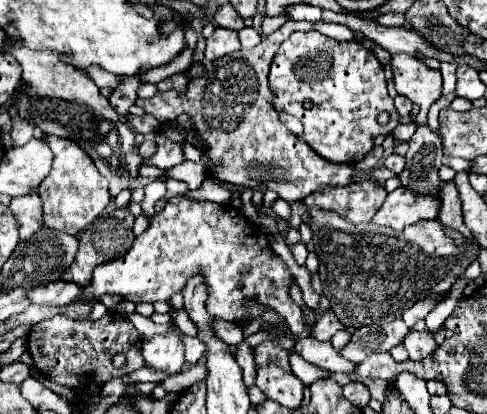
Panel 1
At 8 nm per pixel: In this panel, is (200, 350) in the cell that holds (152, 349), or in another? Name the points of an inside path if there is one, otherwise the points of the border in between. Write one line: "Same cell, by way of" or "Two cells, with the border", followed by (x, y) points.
Two cells, with the border (184, 335), (183, 342), (185, 347), (185, 360), (187, 366)

